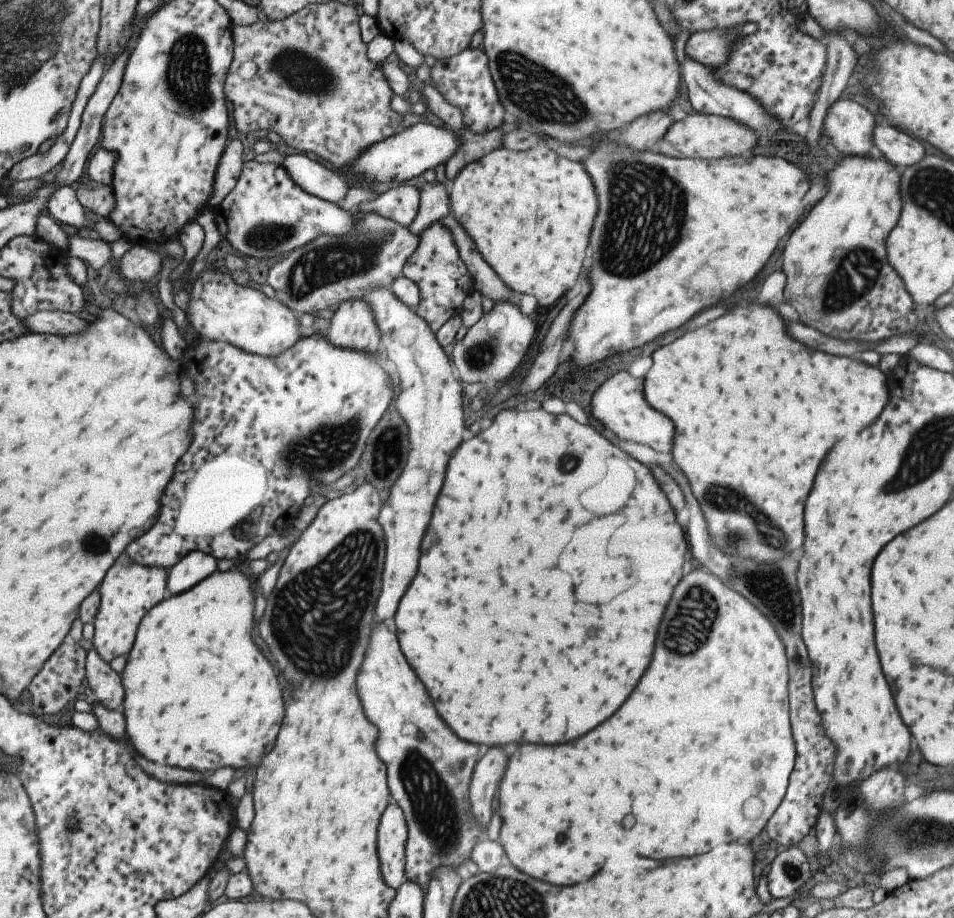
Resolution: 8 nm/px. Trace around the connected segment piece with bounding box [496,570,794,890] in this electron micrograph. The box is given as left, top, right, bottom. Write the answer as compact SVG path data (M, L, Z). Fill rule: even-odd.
M693 570L687 576L683 576L683 580L679 580L679 584L675 586L671 600L665 608L663 620L657 628L651 664L643 672L631 696L627 696L627 700L621 704L621 708L611 718L607 718L607 722L599 724L579 740L561 746L521 744L509 756L505 772L496 790L501 818L497 842L517 870L529 874L531 878L549 882L551 890L553 886L569 888L587 882L581 878L587 878L597 870L609 872L609 868L613 868L615 864L631 860L637 854L639 858L645 856L651 860L673 860L673 858L687 858L687 856L709 852L711 848L719 844L729 844L731 840L749 843L763 830L767 820L779 807L793 766L794 741L789 724L789 710L787 710L787 658L778 633L757 608L749 604L745 598L741 598L737 592L727 588L719 578L703 570ZM623 844L627 844L635 852L621 852L619 856L615 856L613 862L605 862L609 852L617 850Z

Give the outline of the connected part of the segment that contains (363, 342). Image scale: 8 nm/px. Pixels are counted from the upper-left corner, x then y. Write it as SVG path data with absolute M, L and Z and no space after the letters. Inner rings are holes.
M362 298L339 303L325 336L334 348L350 349L359 353L378 354L380 333L375 327L372 313Z

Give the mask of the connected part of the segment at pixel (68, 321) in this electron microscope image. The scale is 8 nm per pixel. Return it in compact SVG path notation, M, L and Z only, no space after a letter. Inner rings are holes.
M62 311L37 312L23 320L30 333L59 334L59 336L81 333L88 326L88 322L81 320L76 314Z

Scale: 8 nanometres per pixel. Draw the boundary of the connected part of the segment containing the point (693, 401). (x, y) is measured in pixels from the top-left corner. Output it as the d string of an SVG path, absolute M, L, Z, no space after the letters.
M747 304L745 308L729 310L727 314L705 324L703 328L699 328L695 332L687 332L681 338L673 340L671 344L659 348L657 352L653 352L651 358L653 358L651 367L644 376L643 397L650 408L661 412L665 417L669 416L675 424L675 444L672 445L670 454L673 455L673 460L677 462L677 466L681 468L681 472L685 474L685 478L693 490L692 493L695 494L694 497L699 502L699 508L701 508L705 522L707 522L710 540L713 538L713 543L717 548L730 558L736 560L737 557L743 557L753 560L754 563L772 564L783 558L785 554L791 554L793 550L797 550L803 542L803 536L805 536L805 532L803 532L803 508L805 508L805 504L803 502L811 490L811 484L813 484L813 478L815 478L819 464L823 462L829 448L835 444L835 438L843 436L843 432L841 432L843 426L851 424L853 430L859 430L859 428L867 428L867 424L875 422L875 418L879 416L879 412L887 404L888 394L885 376L877 368L871 368L867 364L805 348L803 344L785 336L781 318L775 312L771 312L765 306L757 306L757 304Z

